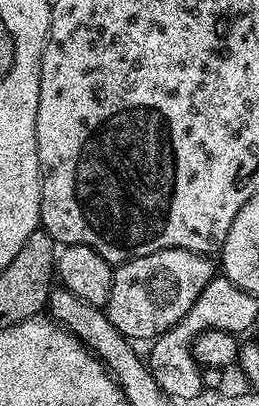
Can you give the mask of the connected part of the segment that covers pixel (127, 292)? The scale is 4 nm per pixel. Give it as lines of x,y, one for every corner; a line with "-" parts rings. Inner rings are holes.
163,249
154,255
142,255
133,261
125,261
112,271
112,286
106,312
110,323
123,337
133,342
151,342
161,337
167,329
173,329
190,311
190,307
202,295
202,291
214,276
211,256
191,253
185,249

